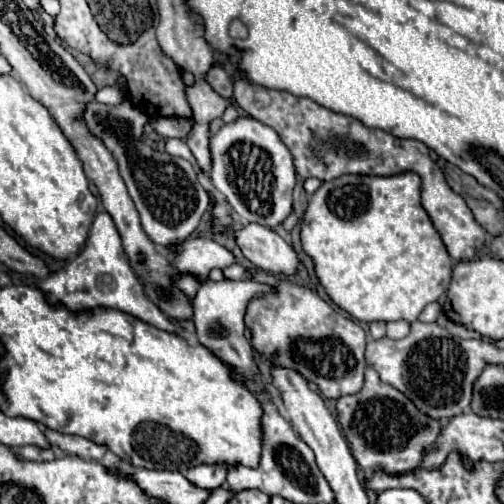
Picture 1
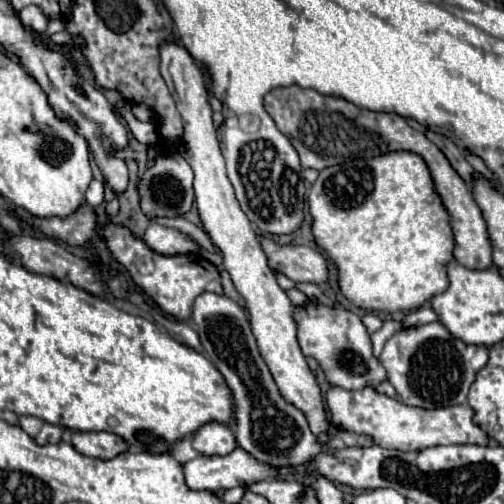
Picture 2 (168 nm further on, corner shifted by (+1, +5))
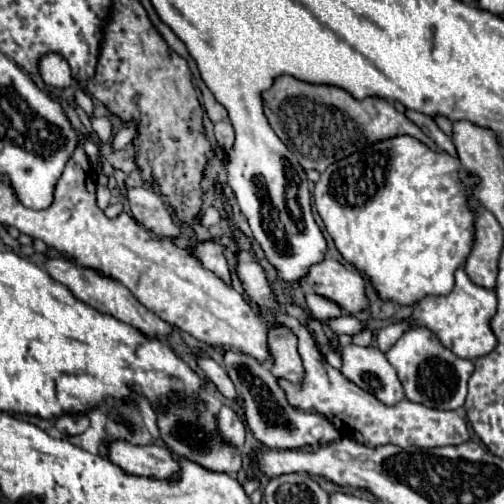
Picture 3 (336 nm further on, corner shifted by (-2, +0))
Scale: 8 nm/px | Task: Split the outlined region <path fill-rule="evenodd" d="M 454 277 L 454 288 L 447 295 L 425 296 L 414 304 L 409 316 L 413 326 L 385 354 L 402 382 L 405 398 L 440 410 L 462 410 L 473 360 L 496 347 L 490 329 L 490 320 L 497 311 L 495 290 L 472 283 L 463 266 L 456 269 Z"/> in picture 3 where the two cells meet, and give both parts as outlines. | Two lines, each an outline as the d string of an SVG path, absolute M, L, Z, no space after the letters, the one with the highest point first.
M463 266L454 273L455 285L444 296L425 296L414 304L409 316L415 327L428 329L453 355L462 359L474 360L482 357L496 347L496 337L490 329L490 320L497 311L497 297L493 289L485 289L472 283Z
M415 326L407 329L385 357L396 369L405 398L425 407L462 410L467 397L467 383L473 373L473 360L453 355L428 329Z

